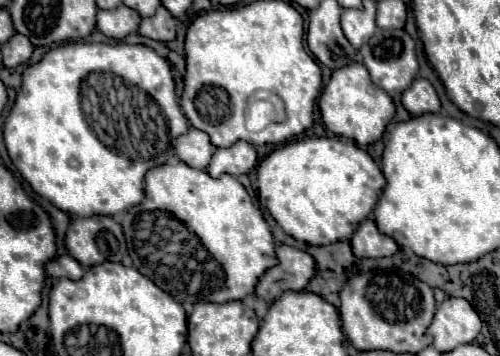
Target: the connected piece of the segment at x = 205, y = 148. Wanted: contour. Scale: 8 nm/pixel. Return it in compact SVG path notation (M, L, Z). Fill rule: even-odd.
M189 128L187 134L179 136L177 138L177 144L175 144L175 152L177 156L189 164L191 168L207 168L209 166L209 160L213 156L213 144L209 140L209 136L205 136L205 132L197 130L197 128Z

